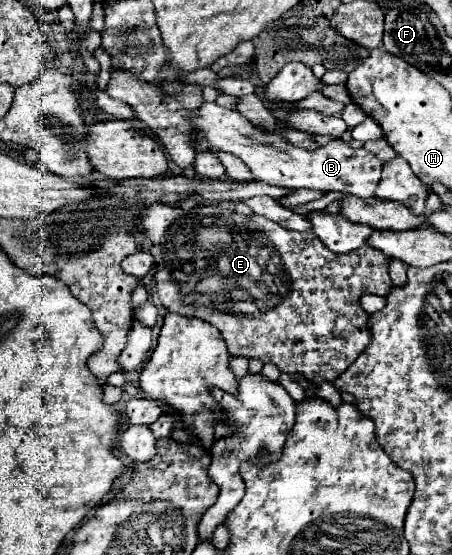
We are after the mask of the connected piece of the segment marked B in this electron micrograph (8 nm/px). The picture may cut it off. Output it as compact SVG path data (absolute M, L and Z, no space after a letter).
M204 102L198 116L192 116L192 124L196 124L196 130L200 132L202 138L206 138L206 142L214 152L230 152L238 156L252 170L254 180L262 180L292 190L296 188L314 188L322 192L340 190L344 194L352 194L358 198L374 196L376 184L380 182L382 162L366 148L356 150L344 140L334 140L314 150L298 148L288 144L288 140L278 132L256 128L236 110L220 108L214 102Z

